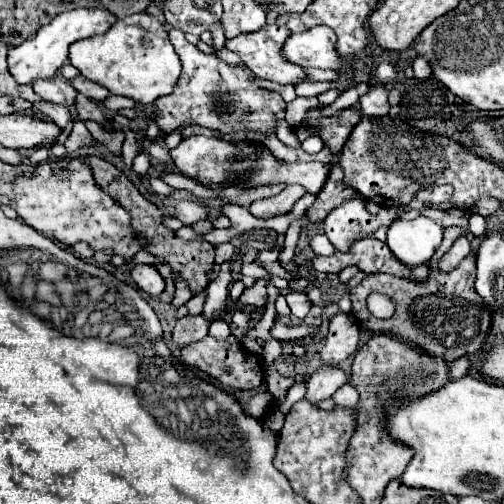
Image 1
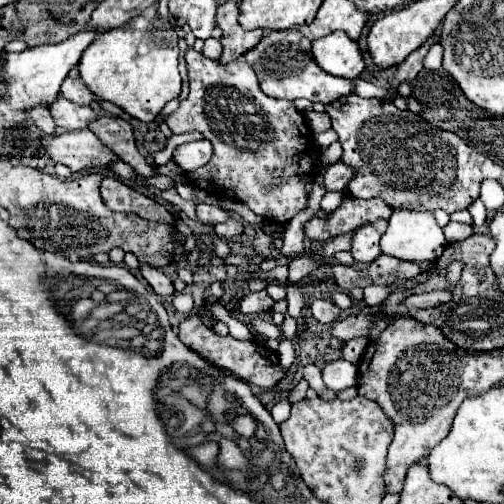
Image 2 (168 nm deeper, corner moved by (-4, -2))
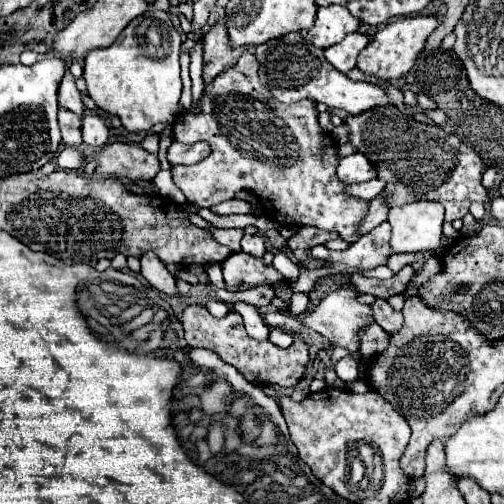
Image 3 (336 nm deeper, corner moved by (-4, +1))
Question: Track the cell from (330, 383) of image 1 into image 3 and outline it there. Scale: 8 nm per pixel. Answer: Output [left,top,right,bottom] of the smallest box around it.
[336,356,358,383]

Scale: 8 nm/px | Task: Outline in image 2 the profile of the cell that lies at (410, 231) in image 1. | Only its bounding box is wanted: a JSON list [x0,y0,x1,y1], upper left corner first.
[380,210,446,264]

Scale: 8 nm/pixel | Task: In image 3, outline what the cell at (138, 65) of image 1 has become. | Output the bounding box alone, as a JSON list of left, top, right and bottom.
[84,9,182,133]

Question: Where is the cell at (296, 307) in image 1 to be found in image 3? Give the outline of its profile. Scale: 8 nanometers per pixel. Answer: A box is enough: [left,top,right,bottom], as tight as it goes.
[304,287,374,353]

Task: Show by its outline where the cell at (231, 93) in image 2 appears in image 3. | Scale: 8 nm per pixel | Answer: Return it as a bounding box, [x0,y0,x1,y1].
[172,51,370,243]

